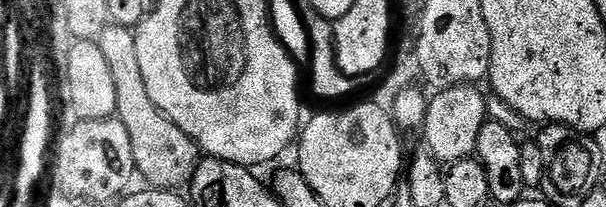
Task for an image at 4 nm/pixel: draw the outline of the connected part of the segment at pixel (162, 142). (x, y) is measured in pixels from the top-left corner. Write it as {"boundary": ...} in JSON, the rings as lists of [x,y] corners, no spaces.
{"boundary":[[[109,23],[98,44],[114,78],[114,91],[118,94],[116,117],[122,127],[126,127],[126,135],[130,135],[130,151],[134,151],[136,173],[144,176],[151,188],[183,190],[183,185],[185,188],[191,182],[196,166],[202,160],[202,150],[153,103],[146,92],[146,82],[142,80],[142,71],[138,67],[135,32],[127,25]]]}

